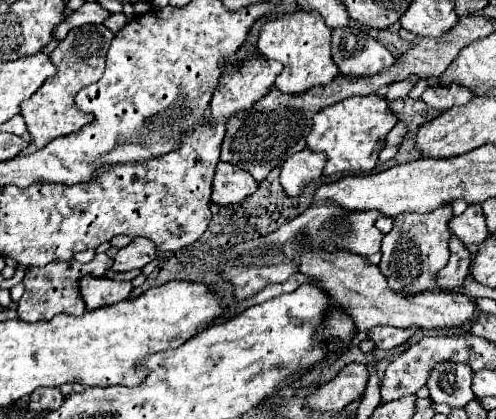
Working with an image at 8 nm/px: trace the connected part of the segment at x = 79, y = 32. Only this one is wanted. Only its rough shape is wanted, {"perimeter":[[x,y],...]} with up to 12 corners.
{"perimeter":[[69,31],[51,53],[57,75],[21,115],[39,149],[93,123],[75,95],[105,69],[113,33]]}

